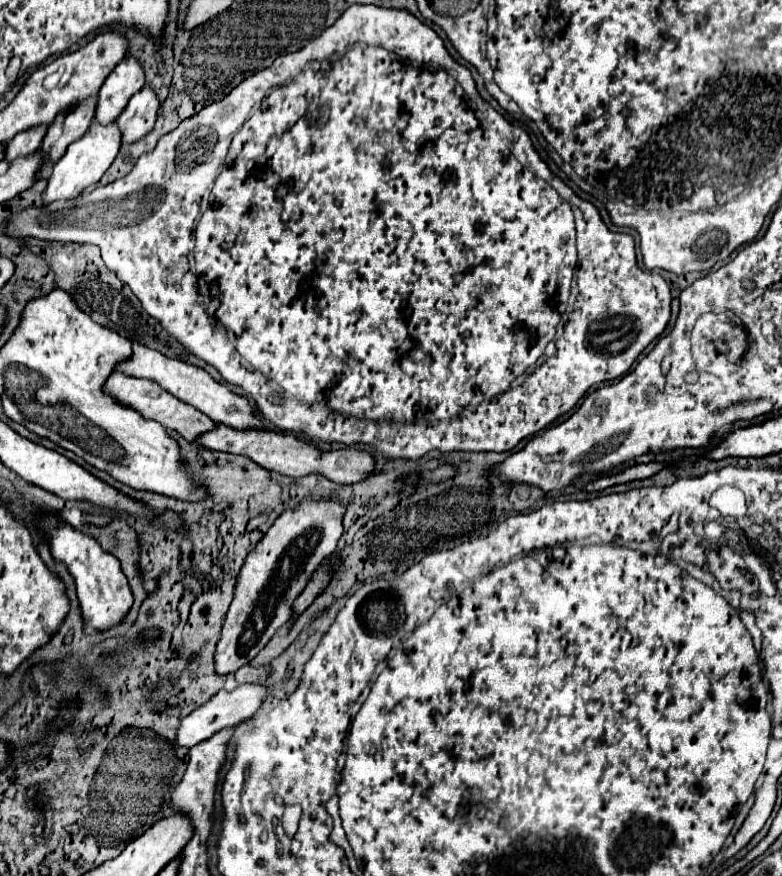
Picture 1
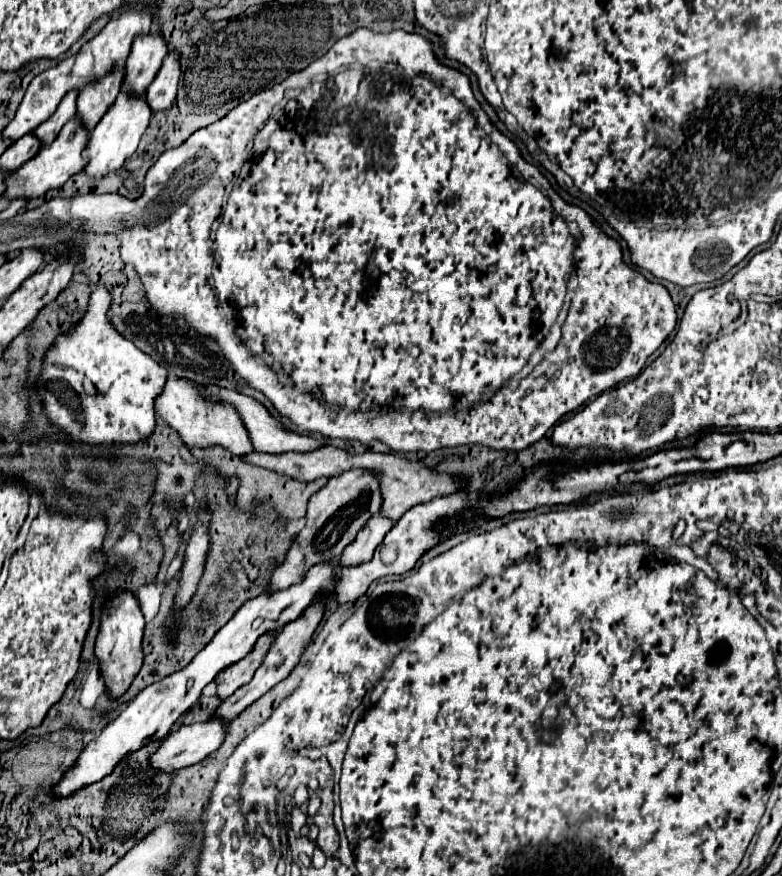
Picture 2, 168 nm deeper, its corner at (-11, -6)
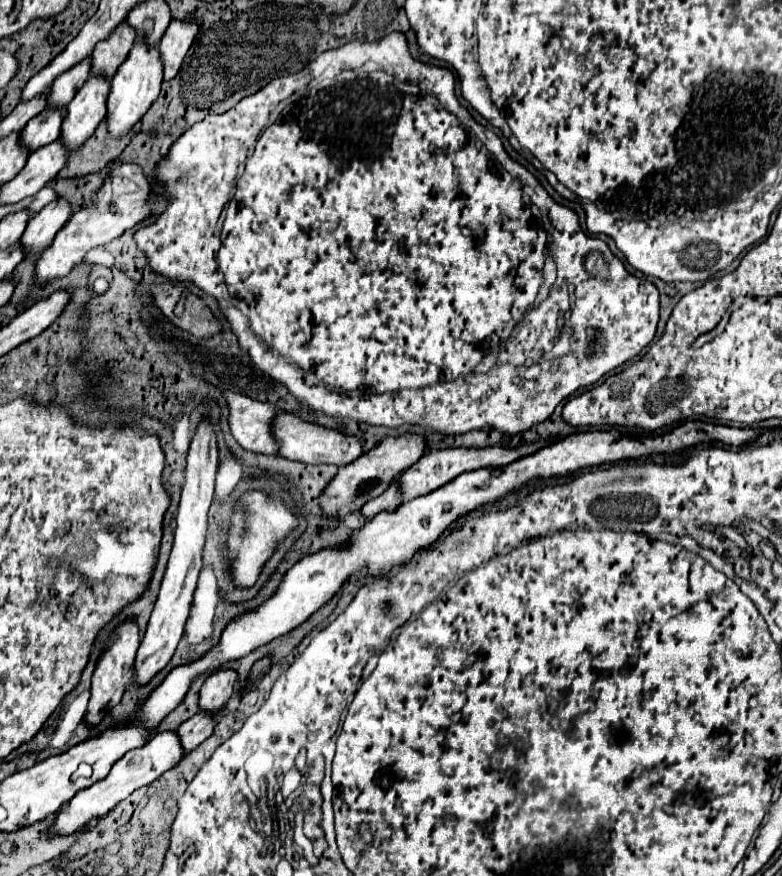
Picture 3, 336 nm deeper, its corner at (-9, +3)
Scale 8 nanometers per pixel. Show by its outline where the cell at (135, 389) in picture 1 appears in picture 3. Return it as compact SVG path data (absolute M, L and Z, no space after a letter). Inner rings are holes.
M223 391L229 405L229 429L235 441L253 453L277 453L277 443L269 435L269 423L279 409L241 393Z

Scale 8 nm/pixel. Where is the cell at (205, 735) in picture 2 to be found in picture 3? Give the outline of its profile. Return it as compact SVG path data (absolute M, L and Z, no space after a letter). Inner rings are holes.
M161 731L157 733L149 743L145 743L139 749L133 749L113 765L109 775L97 783L93 783L89 789L79 791L67 805L61 807L61 813L57 815L57 823L53 825L53 833L75 833L83 825L87 825L95 817L107 815L119 801L123 801L127 795L131 795L135 789L149 785L149 781L155 781L165 771L173 769L185 755L185 749L181 749L181 743L177 741L177 731Z

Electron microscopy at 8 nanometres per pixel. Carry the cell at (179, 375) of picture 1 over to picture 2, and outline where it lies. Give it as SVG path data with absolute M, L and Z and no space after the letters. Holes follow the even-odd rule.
M207 386L205 388L207 394L215 394L215 398L223 398L225 402L231 402L235 408L239 408L239 414L249 430L249 436L253 440L253 448L257 452L267 452L267 454L283 454L283 452L313 452L313 450L319 450L325 446L325 442L321 440L315 440L307 434L297 434L297 432L291 432L289 428L285 428L277 418L271 416L271 412L257 400L249 398L249 396L243 396L243 394L237 394L237 392L231 392L231 390L223 390L223 388L213 388L213 386Z

